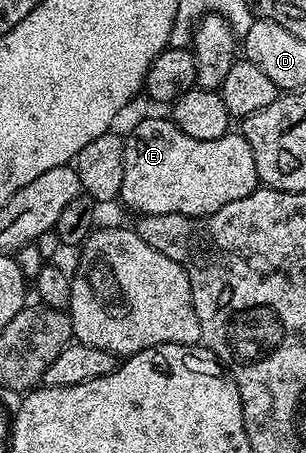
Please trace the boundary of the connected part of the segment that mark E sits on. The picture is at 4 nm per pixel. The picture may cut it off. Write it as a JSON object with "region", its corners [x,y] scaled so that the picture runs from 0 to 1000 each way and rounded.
{"region":[[[562,260],[461,263],[422,298],[405,300],[399,329],[402,408],[392,446],[408,446],[428,464],[461,475],[529,475],[585,470],[588,475],[686,475],[781,435],[807,435],[840,419],[846,397],[833,373],[833,347],[820,340],[820,320],[781,294],[745,294],[709,309],[641,309],[598,294]]]}

